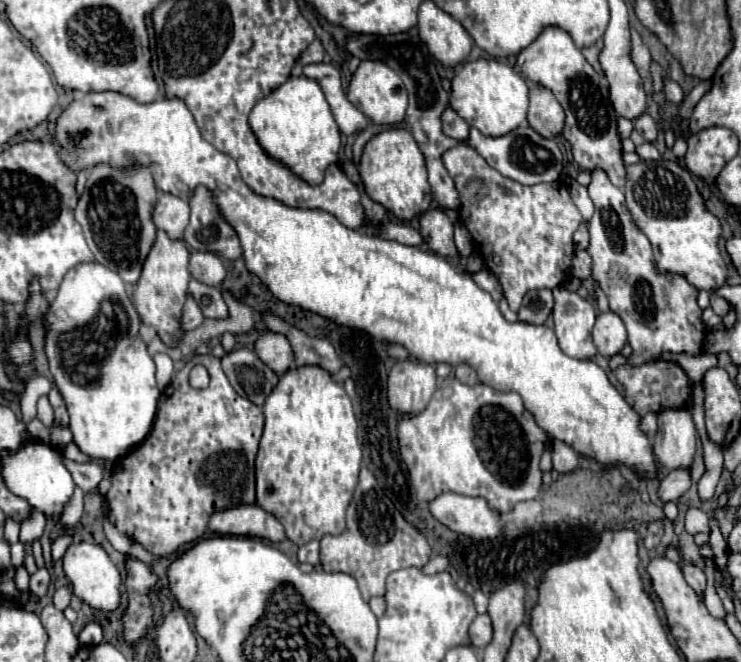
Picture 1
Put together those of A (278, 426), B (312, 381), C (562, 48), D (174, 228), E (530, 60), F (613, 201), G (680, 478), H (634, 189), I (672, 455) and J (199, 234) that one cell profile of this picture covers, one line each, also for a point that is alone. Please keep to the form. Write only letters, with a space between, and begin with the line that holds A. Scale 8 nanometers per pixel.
A B
C E
D
F
G
H
I
J

